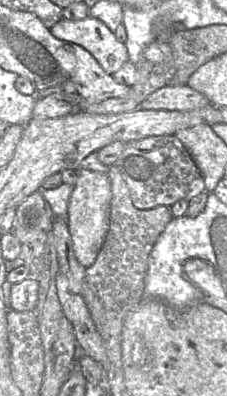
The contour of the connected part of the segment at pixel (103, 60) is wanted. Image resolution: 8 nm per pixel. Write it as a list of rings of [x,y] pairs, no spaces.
[[[87,16],[75,21],[62,18],[52,26],[50,33],[84,48],[109,75],[128,61],[126,44],[119,42],[114,32],[97,18]]]

